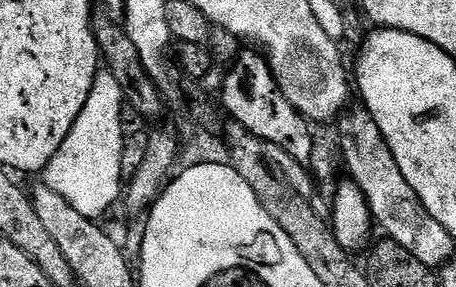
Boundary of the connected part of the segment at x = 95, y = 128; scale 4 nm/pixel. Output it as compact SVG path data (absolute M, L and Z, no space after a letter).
M97 70L90 97L78 113L78 121L70 129L66 141L54 153L52 160L44 166L42 182L54 189L54 193L66 197L78 213L87 219L99 220L116 203L122 184L122 121L120 114L126 104L124 91L112 72Z

